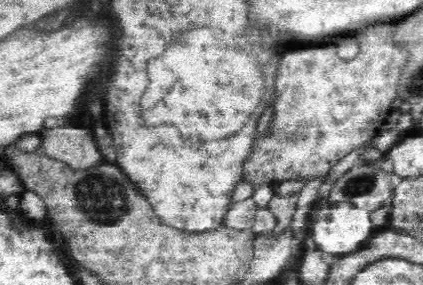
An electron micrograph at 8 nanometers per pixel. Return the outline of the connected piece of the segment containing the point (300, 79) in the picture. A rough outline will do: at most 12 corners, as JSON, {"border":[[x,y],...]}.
{"border":[[395,26],[281,52],[240,182],[321,179],[396,105]]}

